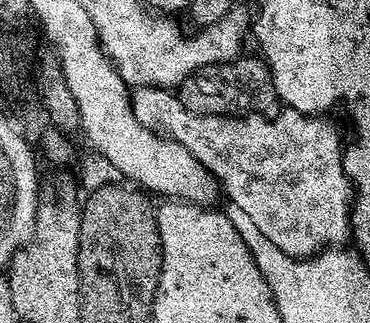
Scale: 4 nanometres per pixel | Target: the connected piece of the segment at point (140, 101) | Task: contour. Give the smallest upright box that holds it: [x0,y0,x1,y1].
[130,86,354,259]

